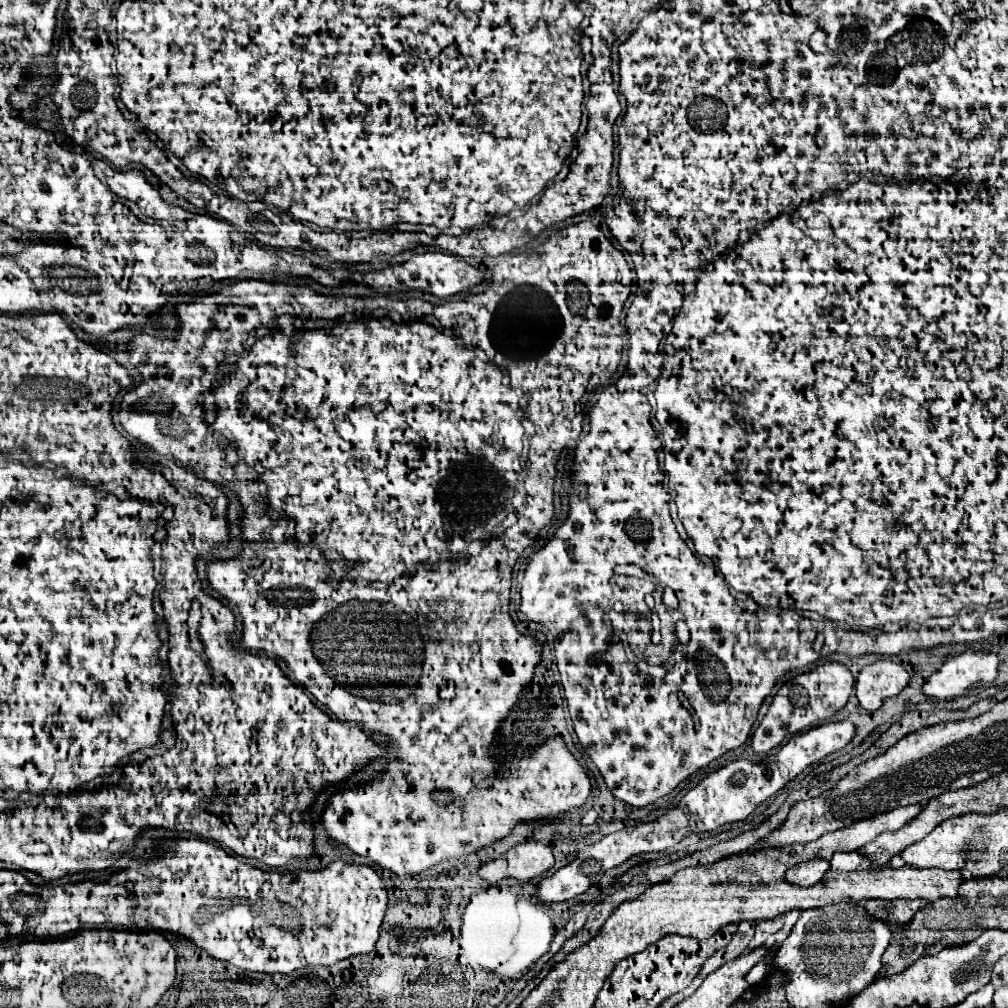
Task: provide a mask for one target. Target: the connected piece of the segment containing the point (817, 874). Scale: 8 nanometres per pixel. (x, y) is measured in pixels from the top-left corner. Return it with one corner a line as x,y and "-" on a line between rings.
812,859
798,863
786,871
786,881
798,887
812,887
822,879
822,875
828,871
830,863
826,859

